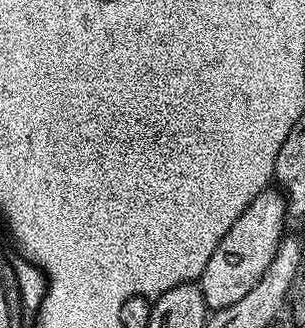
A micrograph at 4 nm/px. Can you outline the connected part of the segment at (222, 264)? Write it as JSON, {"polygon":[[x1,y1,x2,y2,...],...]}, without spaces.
{"polygon":[[267,187,232,223,232,231,220,239,220,247,212,251,212,259,208,259,208,267,204,267,200,278,202,294,206,300,207,310,223,309,232,307,232,303,237,303,239,299,244,299,256,283,260,283,260,275,268,271,268,263,276,255,284,236,288,214,286,212,286,203,282,200,281,192]]}

